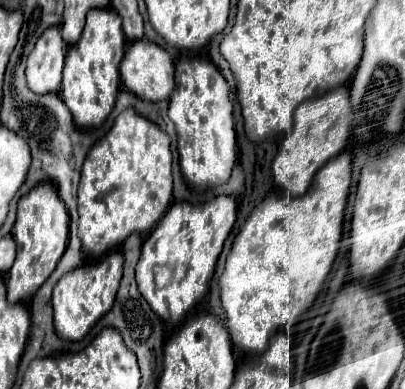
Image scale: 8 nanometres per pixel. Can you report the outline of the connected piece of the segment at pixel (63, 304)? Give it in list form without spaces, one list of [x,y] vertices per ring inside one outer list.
[[[112,251],[106,257],[102,257],[98,263],[82,265],[66,273],[58,281],[52,295],[52,307],[54,307],[54,329],[60,339],[82,341],[90,331],[90,327],[110,311],[110,305],[114,303],[122,279],[122,263],[124,263],[122,253]]]

